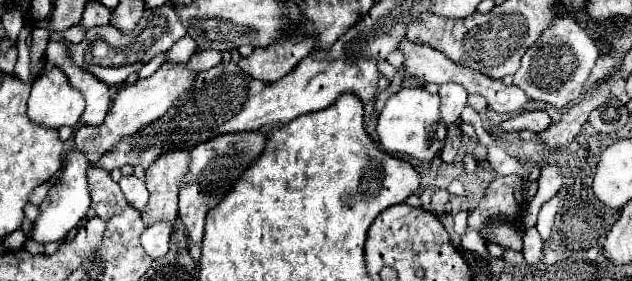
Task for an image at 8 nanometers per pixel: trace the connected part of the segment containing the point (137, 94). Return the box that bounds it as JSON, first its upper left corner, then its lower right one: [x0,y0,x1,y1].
[74,63,196,163]

